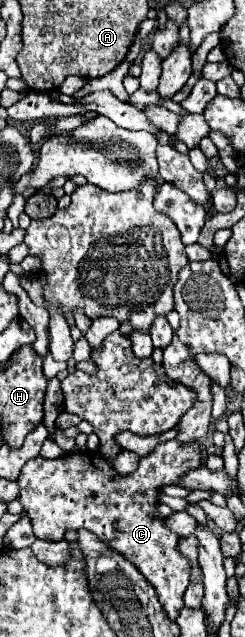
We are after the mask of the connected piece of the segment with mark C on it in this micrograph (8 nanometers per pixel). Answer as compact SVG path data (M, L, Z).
M169 440L159 444L151 454L143 456L139 460L139 468L129 474L129 476L119 476L109 460L101 458L99 452L91 454L87 450L77 452L77 454L65 454L57 460L41 458L35 456L25 464L21 470L21 476L17 480L21 488L19 502L27 510L27 516L31 518L33 532L37 538L45 540L61 540L67 530L79 530L87 528L93 532L97 538L101 538L105 544L109 544L115 552L121 552L121 556L129 558L131 564L153 584L161 606L165 608L165 614L169 620L177 618L177 612L183 608L183 592L189 586L189 562L177 552L177 540L179 536L173 534L165 524L163 518L157 516L157 492L161 490L163 484L177 484L177 478L183 476L185 472L199 468L201 466L201 448L199 444L179 444L177 440Z

